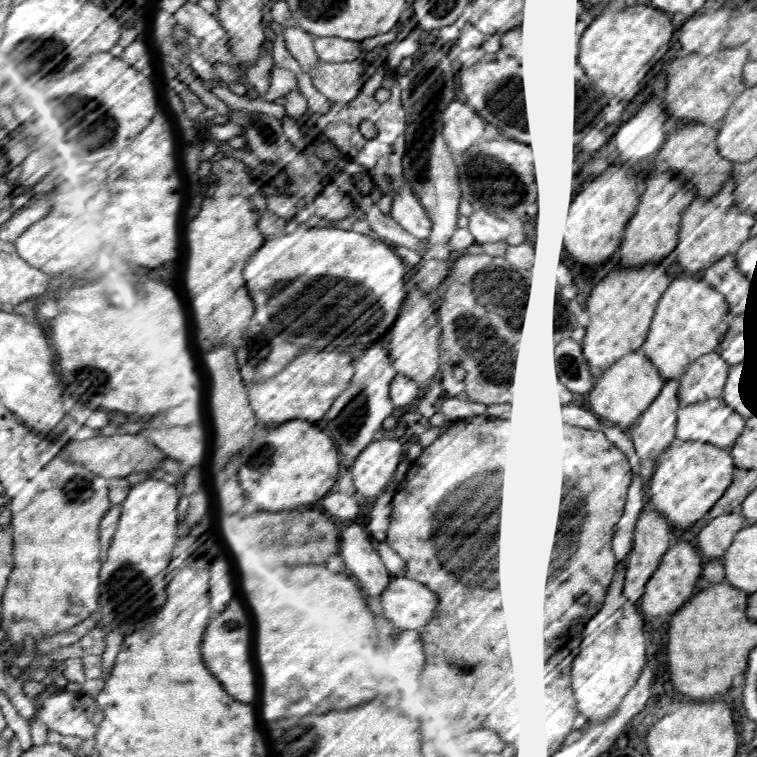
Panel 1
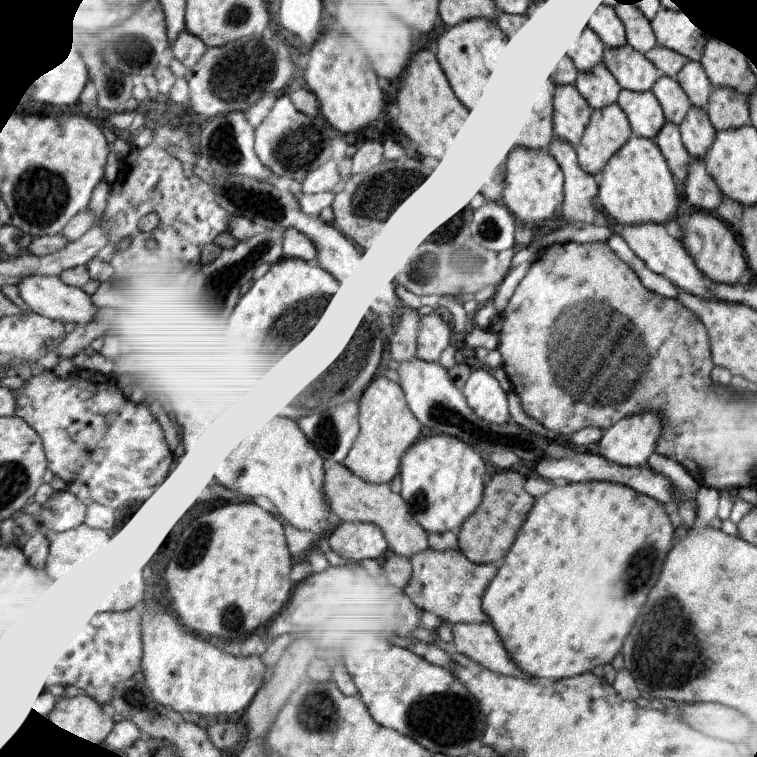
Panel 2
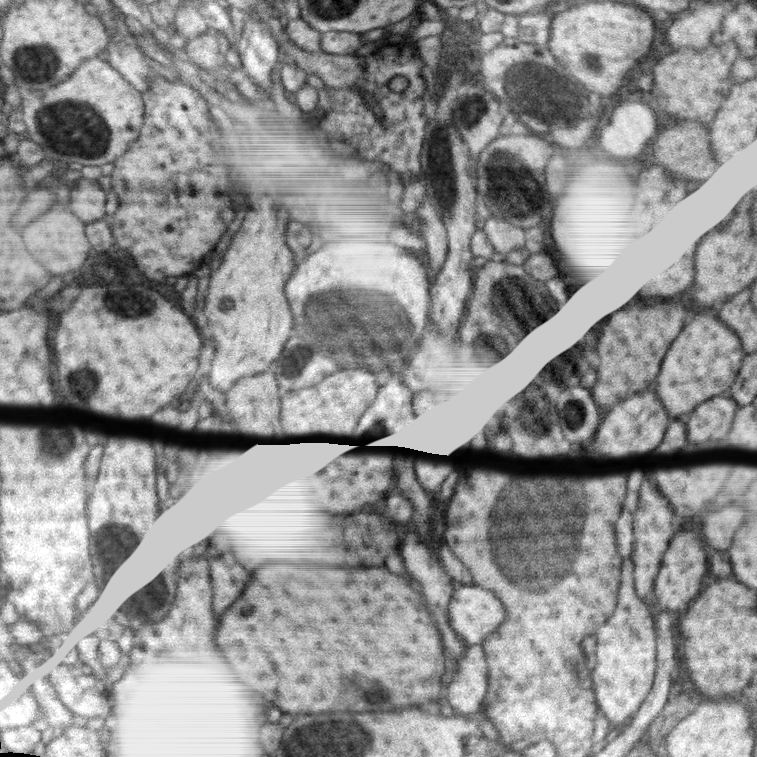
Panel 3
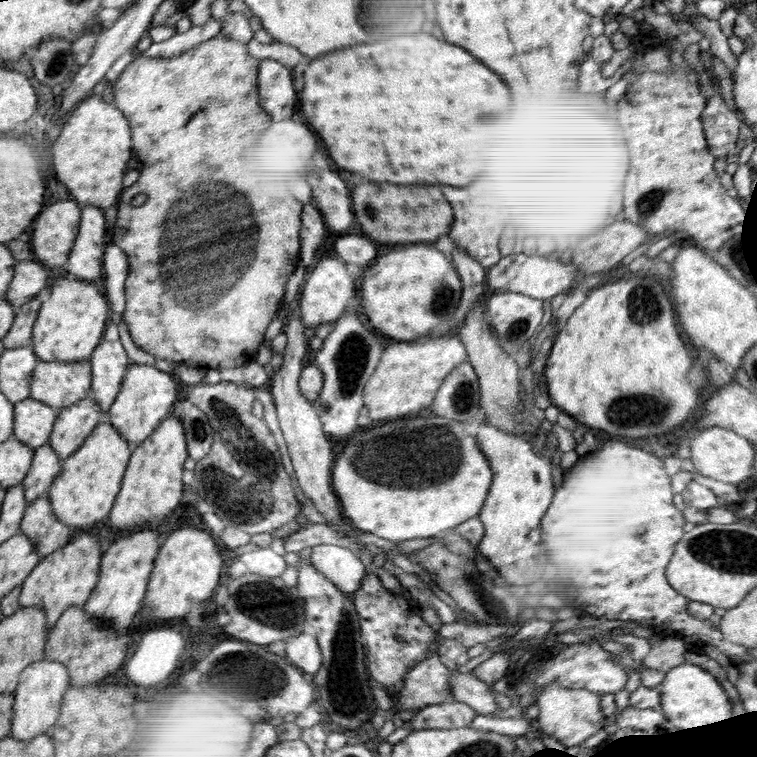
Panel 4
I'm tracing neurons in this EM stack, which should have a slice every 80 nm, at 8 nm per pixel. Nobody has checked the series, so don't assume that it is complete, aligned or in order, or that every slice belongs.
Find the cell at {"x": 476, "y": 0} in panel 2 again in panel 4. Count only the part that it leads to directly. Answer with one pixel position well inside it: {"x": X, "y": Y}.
{"x": 36, "y": 522}

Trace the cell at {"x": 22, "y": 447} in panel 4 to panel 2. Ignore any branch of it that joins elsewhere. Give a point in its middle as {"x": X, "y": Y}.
{"x": 583, "y": 43}

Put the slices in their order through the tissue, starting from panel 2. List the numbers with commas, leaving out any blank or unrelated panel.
2, 3, 1, 4

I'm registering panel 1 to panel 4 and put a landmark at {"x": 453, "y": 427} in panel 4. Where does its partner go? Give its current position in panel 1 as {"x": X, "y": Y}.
{"x": 272, "y": 331}

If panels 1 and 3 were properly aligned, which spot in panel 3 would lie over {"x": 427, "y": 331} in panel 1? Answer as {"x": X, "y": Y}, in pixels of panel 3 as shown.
{"x": 449, "y": 348}

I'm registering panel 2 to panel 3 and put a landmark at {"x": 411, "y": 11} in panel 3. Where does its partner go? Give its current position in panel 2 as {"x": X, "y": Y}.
{"x": 107, "y": 138}

